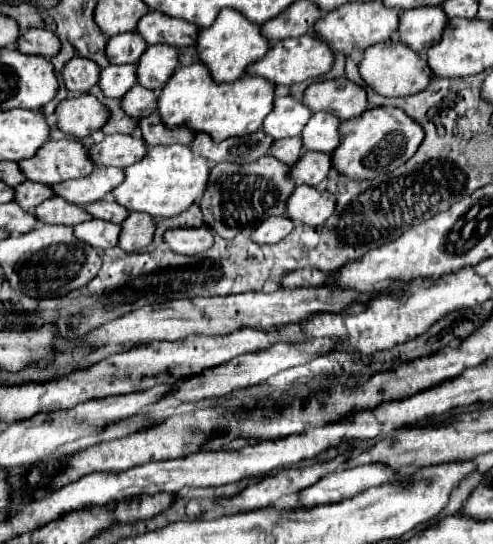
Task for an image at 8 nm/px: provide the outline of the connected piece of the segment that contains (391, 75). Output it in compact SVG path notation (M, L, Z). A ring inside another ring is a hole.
M384 41L368 47L362 61L358 63L358 71L364 83L384 97L414 95L422 91L422 87L426 87L432 77L430 71L426 71L426 61L416 51L410 51L410 47L406 47L402 41Z

